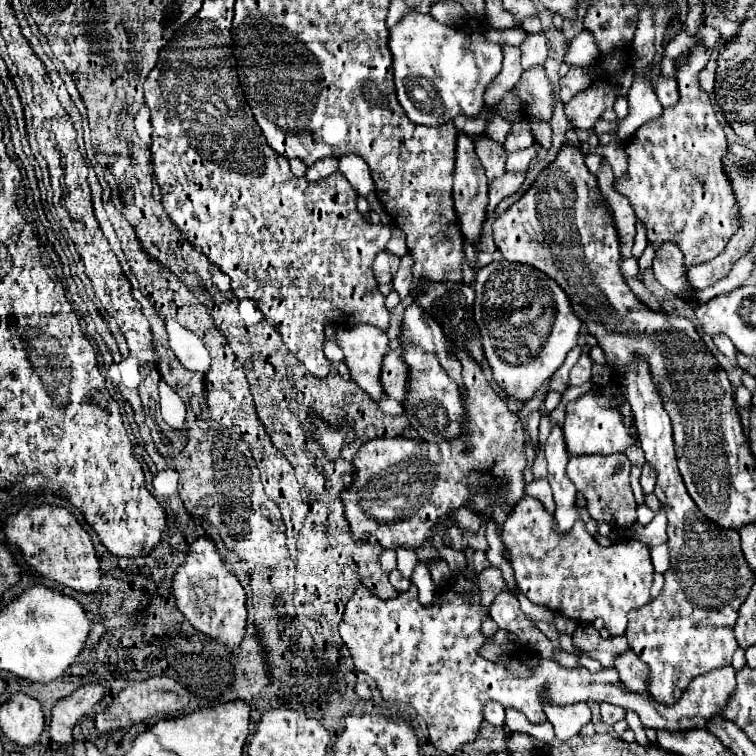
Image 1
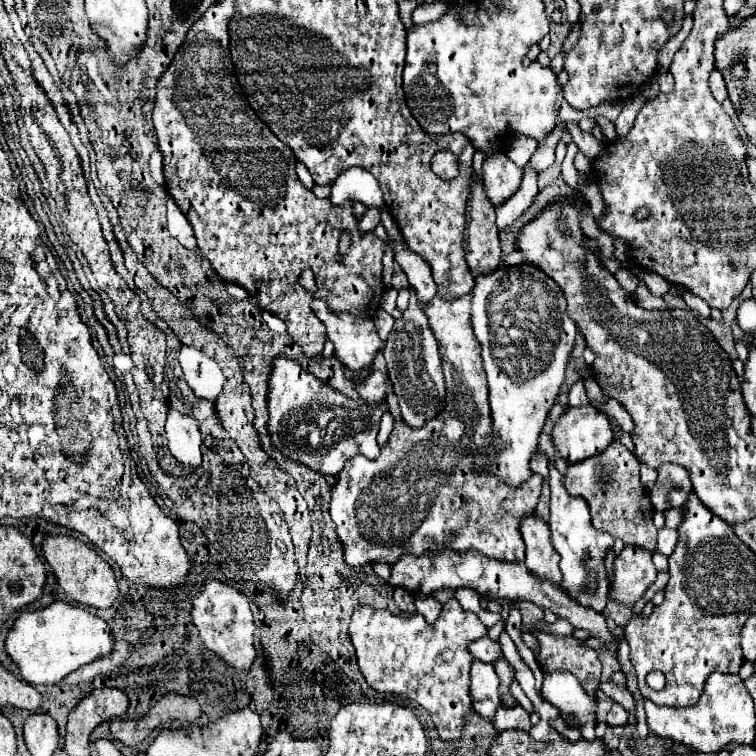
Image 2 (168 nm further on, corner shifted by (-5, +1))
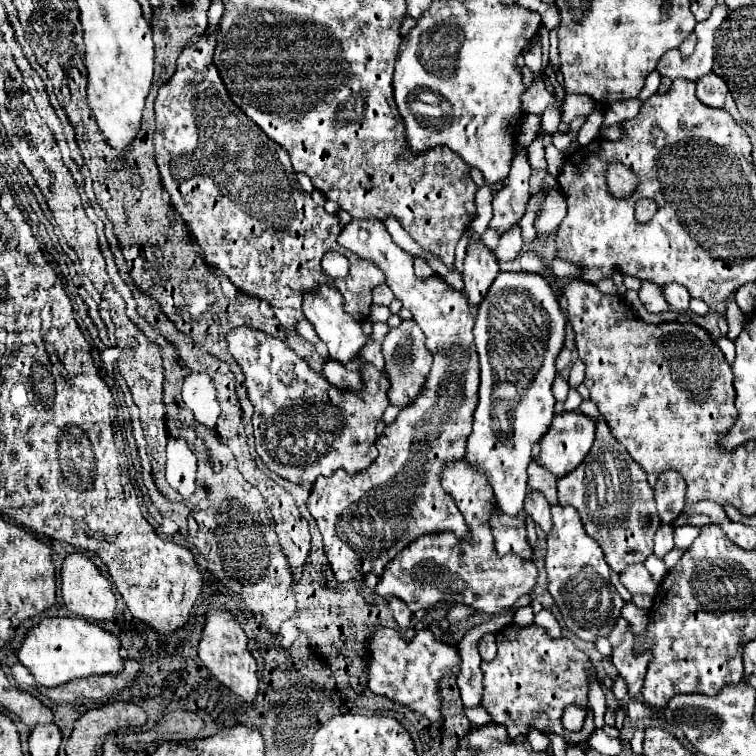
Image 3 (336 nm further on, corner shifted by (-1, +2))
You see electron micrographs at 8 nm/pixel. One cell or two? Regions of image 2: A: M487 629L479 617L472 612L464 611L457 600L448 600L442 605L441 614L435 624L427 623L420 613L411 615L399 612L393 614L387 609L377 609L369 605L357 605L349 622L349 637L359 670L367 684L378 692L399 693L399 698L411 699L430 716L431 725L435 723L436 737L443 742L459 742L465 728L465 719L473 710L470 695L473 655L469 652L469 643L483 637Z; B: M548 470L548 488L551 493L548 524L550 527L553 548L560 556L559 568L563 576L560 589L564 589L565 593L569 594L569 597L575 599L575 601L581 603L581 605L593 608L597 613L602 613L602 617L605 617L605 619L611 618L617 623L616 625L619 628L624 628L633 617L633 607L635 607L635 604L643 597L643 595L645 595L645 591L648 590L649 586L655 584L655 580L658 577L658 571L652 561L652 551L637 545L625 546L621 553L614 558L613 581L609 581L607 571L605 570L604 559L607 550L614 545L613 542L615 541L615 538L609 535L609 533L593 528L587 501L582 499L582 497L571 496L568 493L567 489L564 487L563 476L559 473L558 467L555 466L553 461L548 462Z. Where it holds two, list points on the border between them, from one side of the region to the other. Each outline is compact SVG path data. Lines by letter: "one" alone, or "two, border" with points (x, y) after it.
A: one
B: two, border (609, 581), (606, 601), (601, 609), (602, 612)

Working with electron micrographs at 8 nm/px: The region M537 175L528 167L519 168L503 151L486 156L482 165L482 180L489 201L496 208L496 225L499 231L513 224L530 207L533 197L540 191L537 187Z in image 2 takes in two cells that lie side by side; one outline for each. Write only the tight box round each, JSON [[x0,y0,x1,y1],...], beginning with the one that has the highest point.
[[482,152,525,206],[496,167,540,230]]

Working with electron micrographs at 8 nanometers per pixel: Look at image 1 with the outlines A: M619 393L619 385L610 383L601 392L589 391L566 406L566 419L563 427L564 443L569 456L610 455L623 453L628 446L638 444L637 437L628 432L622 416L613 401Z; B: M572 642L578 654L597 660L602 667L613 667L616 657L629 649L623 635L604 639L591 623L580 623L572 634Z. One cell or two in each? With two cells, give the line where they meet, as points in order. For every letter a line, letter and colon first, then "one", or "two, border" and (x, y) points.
A: one
B: one

